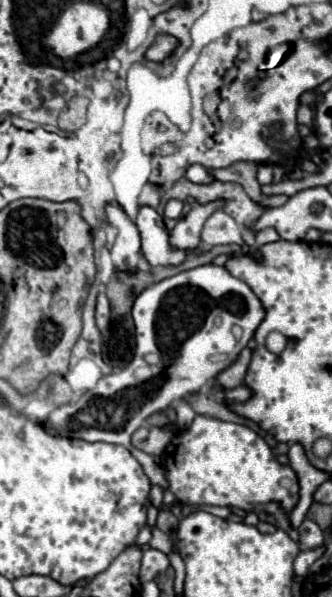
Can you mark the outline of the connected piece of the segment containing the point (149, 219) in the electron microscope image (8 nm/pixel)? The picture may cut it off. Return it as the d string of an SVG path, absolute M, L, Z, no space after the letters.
M148 206L140 208L136 226L138 226L140 236L142 236L142 254L152 268L178 266L186 260L186 256L190 256L190 254L198 256L200 254L198 248L196 250L182 250L182 248L172 246L168 230L164 226L164 218Z

